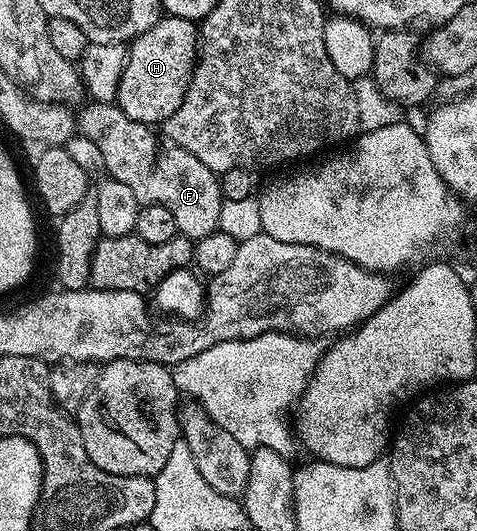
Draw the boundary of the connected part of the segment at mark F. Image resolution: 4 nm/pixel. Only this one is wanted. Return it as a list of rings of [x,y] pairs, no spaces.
[[[92,101],[78,113],[78,129],[86,139],[94,139],[102,159],[106,159],[109,178],[126,183],[134,191],[140,203],[161,205],[174,215],[179,236],[189,237],[193,243],[217,232],[224,196],[220,193],[217,173],[202,159],[194,159],[190,151],[179,147],[167,147],[156,157],[156,137],[151,128],[126,115],[119,105],[110,101]]]

